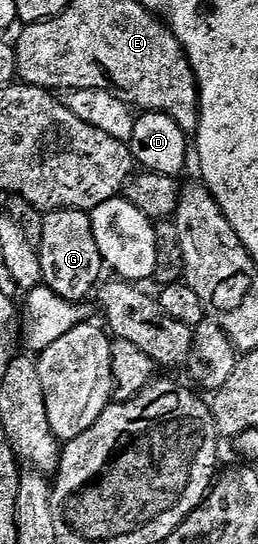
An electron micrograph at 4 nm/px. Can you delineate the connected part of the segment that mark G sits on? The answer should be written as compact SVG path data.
M58 208L56 212L46 213L38 253L42 283L53 290L53 294L66 300L83 302L91 291L92 295L100 287L104 279L103 255L101 250L97 250L97 238L93 238L93 226L88 213L78 212L75 208Z

